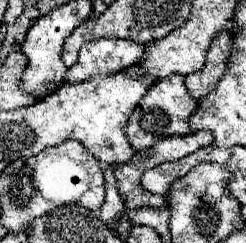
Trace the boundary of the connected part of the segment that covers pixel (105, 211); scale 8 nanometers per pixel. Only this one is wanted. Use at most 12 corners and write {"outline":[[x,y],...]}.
{"outline":[[112,167],[104,171],[106,201],[100,217],[110,225],[122,213]]}

